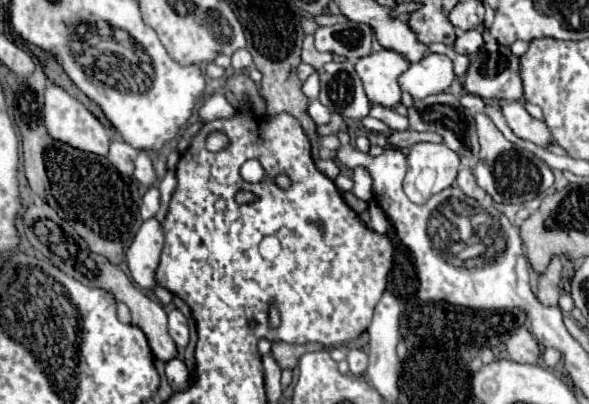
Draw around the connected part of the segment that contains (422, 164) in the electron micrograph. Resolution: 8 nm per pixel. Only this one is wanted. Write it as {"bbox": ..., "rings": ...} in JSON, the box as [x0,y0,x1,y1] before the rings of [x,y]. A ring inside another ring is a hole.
{"bbox":[405,142,459,202],"rings":[[[421,142],[409,148],[405,194],[417,202],[427,202],[433,194],[455,184],[459,172],[459,156],[445,144]]]}

